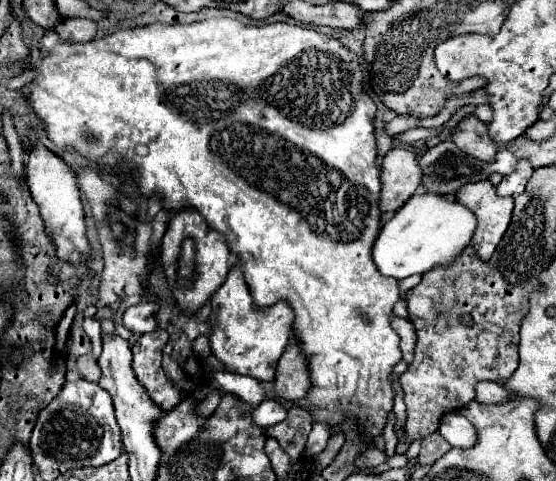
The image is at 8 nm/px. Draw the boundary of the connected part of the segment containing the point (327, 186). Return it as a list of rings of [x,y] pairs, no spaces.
[[[217,17],[217,19],[207,19],[207,21],[199,21],[199,23],[191,23],[191,25],[163,25],[163,23],[153,23],[147,27],[137,27],[137,29],[125,29],[125,31],[117,31],[115,35],[107,35],[103,39],[97,41],[89,41],[89,43],[65,43],[61,41],[55,33],[47,33],[43,35],[43,39],[39,41],[39,53],[41,59],[33,63],[35,69],[35,79],[33,79],[33,91],[29,93],[29,103],[35,109],[35,113],[39,115],[39,119],[45,123],[45,129],[49,133],[49,139],[59,147],[59,149],[75,149],[79,155],[83,155],[85,159],[89,159],[91,163],[97,165],[105,165],[105,167],[115,167],[115,165],[129,165],[133,167],[139,175],[133,175],[139,183],[139,191],[149,197],[153,191],[157,191],[161,195],[161,207],[165,207],[169,213],[183,209],[183,207],[193,207],[197,209],[209,227],[217,229],[219,233],[223,233],[227,237],[227,243],[231,247],[233,253],[237,253],[237,257],[243,261],[243,273],[245,273],[245,281],[249,285],[249,291],[253,295],[253,301],[257,307],[265,307],[265,305],[273,305],[281,299],[285,299],[287,303],[291,303],[293,311],[295,311],[295,325],[293,331],[297,335],[297,339],[301,341],[301,347],[305,351],[305,355],[309,357],[309,369],[311,369],[311,383],[313,387],[319,389],[311,389],[309,391],[309,401],[311,401],[311,413],[315,421],[327,421],[331,429],[335,429],[343,419],[355,417],[361,431],[367,433],[367,439],[373,441],[373,435],[379,435],[383,431],[387,413],[393,409],[393,389],[391,389],[391,369],[401,361],[401,349],[399,349],[399,335],[397,331],[391,327],[391,319],[393,319],[393,305],[401,299],[401,291],[399,291],[399,283],[393,277],[383,277],[371,257],[371,249],[373,243],[381,231],[381,209],[379,209],[379,201],[381,201],[381,169],[377,167],[377,143],[375,143],[375,113],[377,113],[377,105],[373,103],[373,99],[365,93],[363,89],[363,71],[359,65],[359,57],[347,49],[345,45],[341,45],[339,39],[331,37],[331,35],[323,35],[311,27],[305,27],[301,23],[287,23],[287,21],[277,21],[277,23],[269,23],[269,25],[247,25],[241,23],[237,19],[225,19],[225,17]]]

